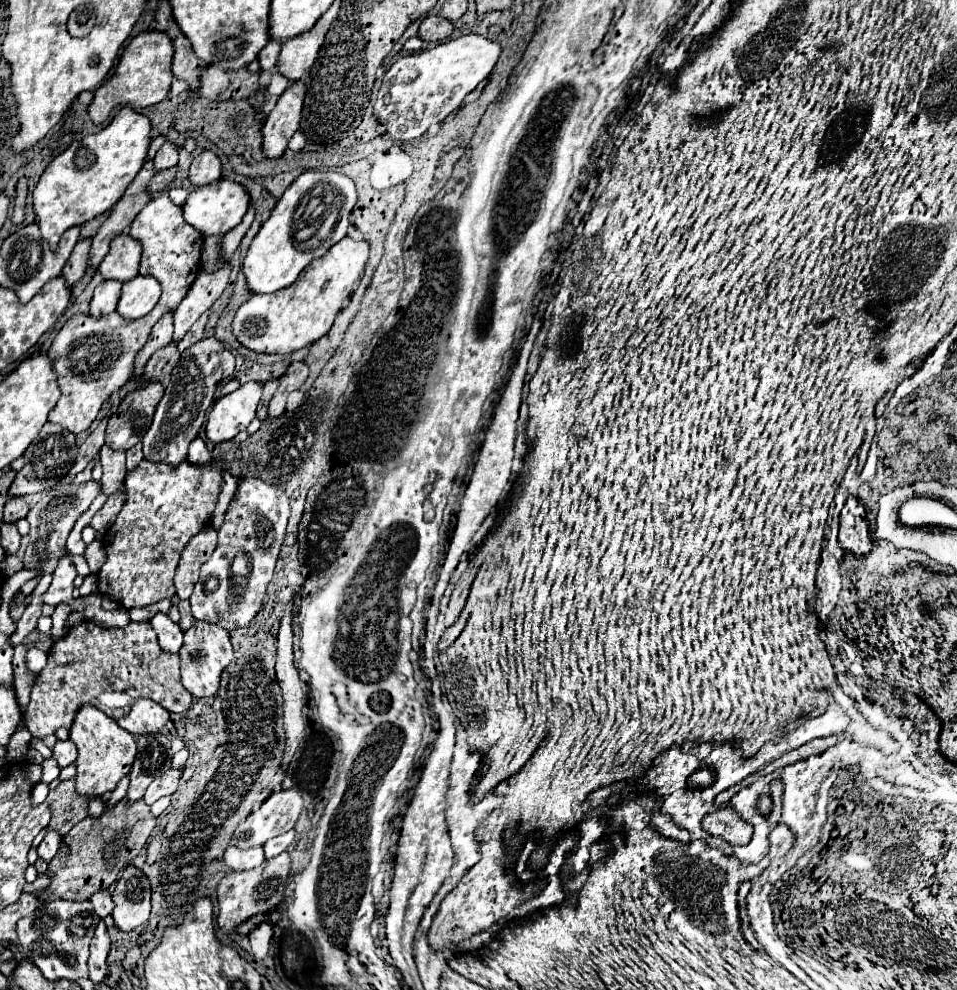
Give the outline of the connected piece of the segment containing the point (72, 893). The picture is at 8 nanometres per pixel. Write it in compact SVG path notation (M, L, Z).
M123 799L113 807L113 811L105 809L105 813L99 819L87 817L79 821L75 829L71 829L67 837L63 837L57 857L53 857L53 861L49 863L53 879L51 885L47 887L49 897L45 901L53 899L85 901L93 893L109 889L117 881L119 871L125 869L125 865L129 865L141 853L155 823L157 821L149 813L149 805L145 805L143 799L129 807L127 799Z

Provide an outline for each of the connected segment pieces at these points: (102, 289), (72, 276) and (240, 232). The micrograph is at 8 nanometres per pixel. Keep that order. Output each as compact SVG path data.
M101 281L95 287L89 315L101 317L101 315L113 313L115 307L117 307L117 301L119 301L119 293L121 293L121 283L119 281Z
M79 241L63 269L63 277L65 277L65 283L67 287L73 287L73 283L77 283L85 271L87 271L87 253L89 253L89 247L91 247L91 241Z
M249 205L247 213L245 213L245 217L243 217L243 221L241 221L241 225L237 225L235 229L231 229L229 233L223 235L223 255L225 255L225 259L229 259L229 257L235 253L235 249L237 249L239 243L241 243L241 239L243 239L245 233L249 231L253 219L255 219L255 207Z

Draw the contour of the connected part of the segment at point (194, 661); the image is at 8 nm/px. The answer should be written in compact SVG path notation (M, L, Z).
M195 621L193 627L185 633L179 657L181 657L181 683L185 685L185 689L197 699L213 697L219 689L221 673L233 659L229 633L217 625L205 625L205 621Z

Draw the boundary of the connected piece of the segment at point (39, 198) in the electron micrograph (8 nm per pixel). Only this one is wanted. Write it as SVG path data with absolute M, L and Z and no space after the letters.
M123 107L103 131L71 143L67 151L57 155L47 165L33 191L33 207L41 237L51 249L57 249L59 237L67 229L95 219L123 197L145 163L151 143L149 131L151 121L143 113Z

